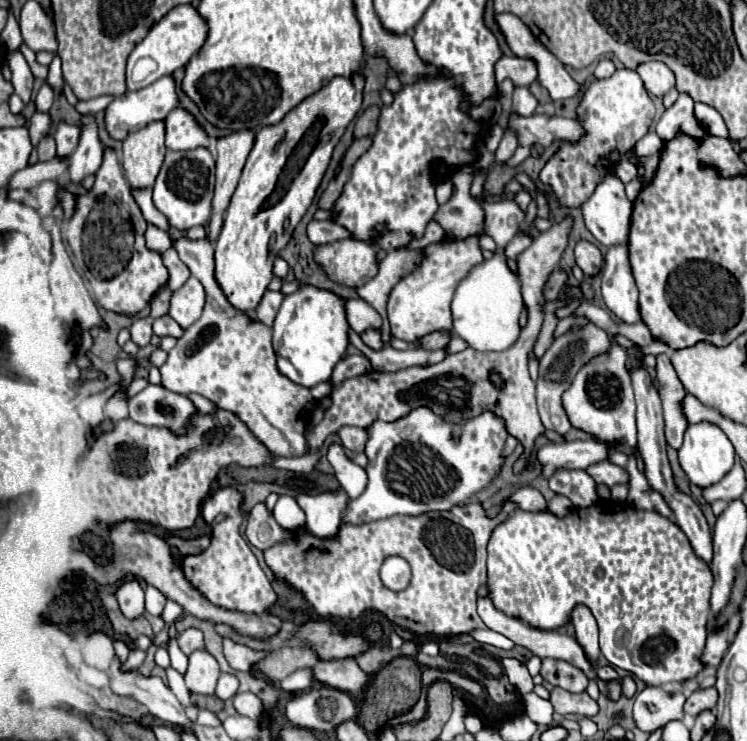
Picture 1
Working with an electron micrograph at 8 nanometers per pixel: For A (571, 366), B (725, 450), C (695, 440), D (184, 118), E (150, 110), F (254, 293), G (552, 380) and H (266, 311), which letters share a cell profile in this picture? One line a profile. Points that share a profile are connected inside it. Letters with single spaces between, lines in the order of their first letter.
A G
B C
D
E
F
H

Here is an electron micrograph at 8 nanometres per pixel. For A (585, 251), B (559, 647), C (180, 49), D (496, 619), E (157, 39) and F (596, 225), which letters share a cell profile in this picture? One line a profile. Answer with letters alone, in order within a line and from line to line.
A
B D
C E
F

